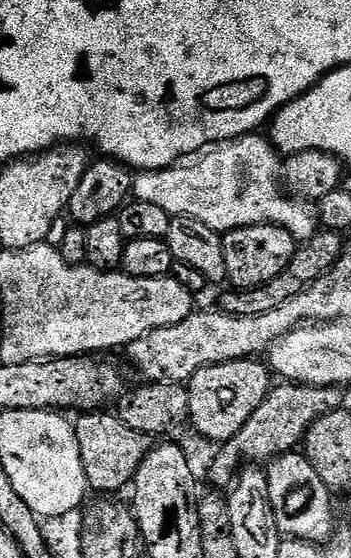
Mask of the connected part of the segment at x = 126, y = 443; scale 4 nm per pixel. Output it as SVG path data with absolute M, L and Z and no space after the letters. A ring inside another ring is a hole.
M86 411L79 417L82 418L75 420L73 427L76 431L76 443L80 445L80 460L84 463L87 486L93 492L95 489L96 492L102 493L98 495L114 495L110 493L120 492L125 485L127 488L137 475L140 463L144 463L144 459L150 454L152 438L140 431L132 431L132 427L128 427L121 417L110 411Z

